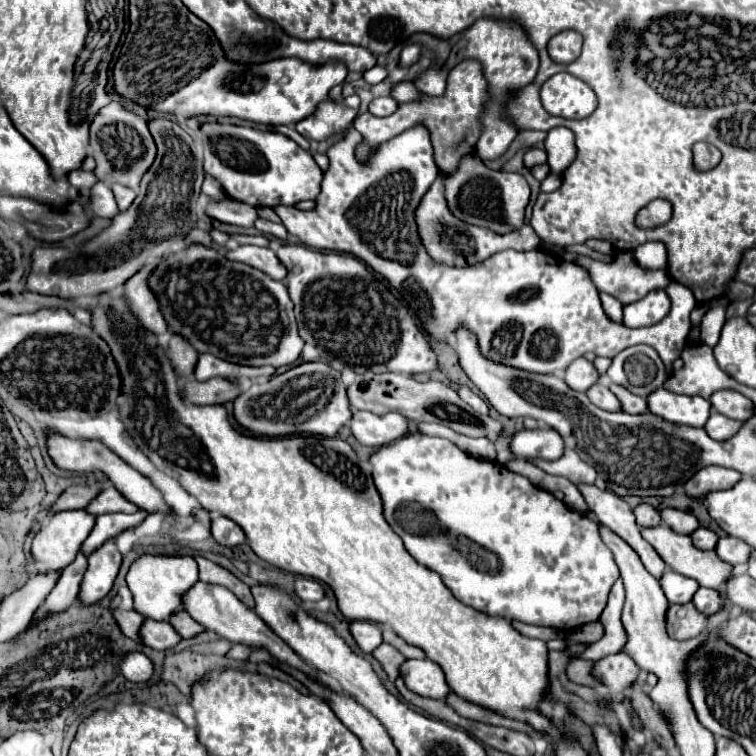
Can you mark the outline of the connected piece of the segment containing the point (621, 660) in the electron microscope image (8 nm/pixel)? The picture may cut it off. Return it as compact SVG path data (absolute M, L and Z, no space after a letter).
M616 653L616 655L608 655L596 661L594 675L598 675L598 679L610 689L606 699L614 703L614 701L620 701L624 697L622 691L628 689L638 679L640 669L632 663L628 655Z

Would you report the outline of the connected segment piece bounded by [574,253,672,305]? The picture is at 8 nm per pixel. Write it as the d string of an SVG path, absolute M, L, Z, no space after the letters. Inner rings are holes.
M620 253L620 259L612 261L612 263L602 263L602 261L596 261L596 259L590 259L590 257L584 257L584 255L578 255L576 261L578 265L582 265L590 277L592 277L592 283L596 285L598 291L602 293L608 293L612 297L616 297L622 305L630 305L630 303L636 303L640 299L644 299L650 291L654 289L662 289L662 287L668 287L672 283L670 275L666 275L666 271L652 271L652 269L644 269L640 267L640 263L636 261L636 257L632 253ZM618 261L620 261L620 267L618 267Z

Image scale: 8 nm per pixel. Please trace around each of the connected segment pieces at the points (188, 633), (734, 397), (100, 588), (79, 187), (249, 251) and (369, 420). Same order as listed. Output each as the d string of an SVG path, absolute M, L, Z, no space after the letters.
M180 611L178 615L172 615L172 617L170 617L170 623L174 625L174 629L176 629L184 639L192 639L192 637L196 637L196 635L200 635L200 633L206 631L198 621L194 621L190 615L186 615L186 611Z
M732 389L716 391L710 397L710 403L718 413L722 413L726 417L732 417L732 419L746 421L754 415L754 403L748 397L744 397L742 393L732 391Z
M116 541L104 543L94 555L88 557L88 569L84 573L78 603L96 605L100 603L112 589L114 575L120 569L120 555L116 551Z
M76 169L76 171L70 171L68 173L68 183L76 189L76 191L88 191L98 179L94 179L94 175L90 171L84 171L84 169Z
M242 245L242 247L228 251L226 257L230 261L240 261L240 263L246 263L250 267L256 267L262 273L266 273L268 277L272 277L274 281L282 281L286 277L286 267L282 267L280 259L276 257L276 253L270 247Z
M358 411L354 413L350 427L354 437L362 445L378 449L382 445L390 445L396 439L404 437L408 433L408 419L400 413L374 415L370 411Z

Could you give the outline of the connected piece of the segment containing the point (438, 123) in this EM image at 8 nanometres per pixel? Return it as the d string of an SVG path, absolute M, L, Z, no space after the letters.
M462 61L456 69L450 71L448 75L448 83L446 83L446 93L442 97L428 97L422 95L420 103L402 103L398 107L398 111L390 117L374 117L372 113L362 113L356 121L354 127L356 131L362 133L364 143L358 147L358 159L366 159L370 149L374 149L376 145L400 135L402 131L406 131L410 125L426 125L432 137L432 145L434 145L434 159L438 169L442 171L442 175L450 175L450 171L454 167L458 167L458 159L466 153L474 151L474 145L480 137L480 113L482 107L488 99L486 93L486 79L482 75L482 67L478 61Z

